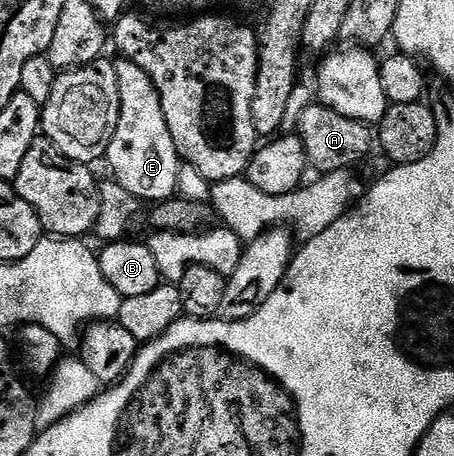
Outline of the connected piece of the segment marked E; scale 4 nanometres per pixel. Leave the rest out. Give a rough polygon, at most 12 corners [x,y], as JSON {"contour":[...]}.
{"contour":[[119,59],[105,163],[138,201],[168,200],[183,161],[160,94]]}

